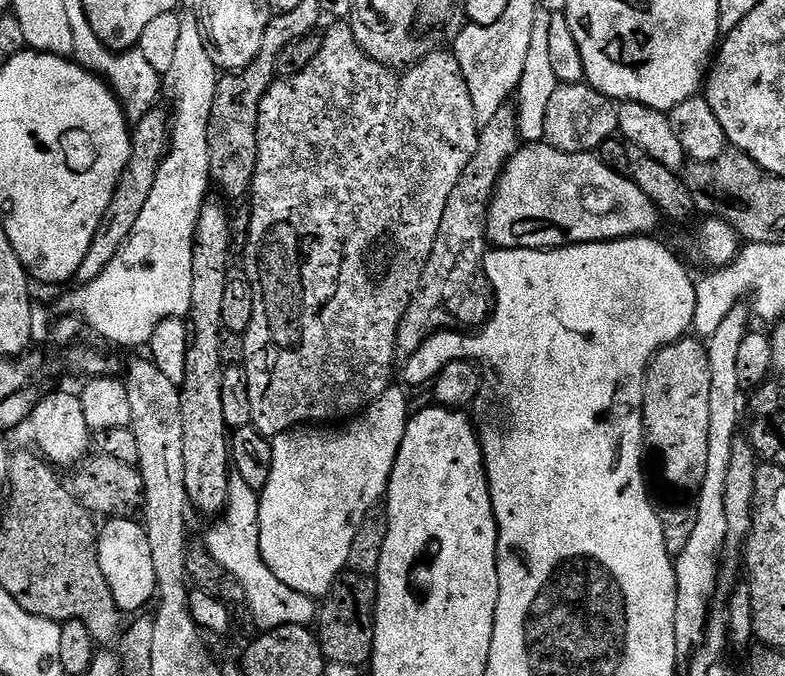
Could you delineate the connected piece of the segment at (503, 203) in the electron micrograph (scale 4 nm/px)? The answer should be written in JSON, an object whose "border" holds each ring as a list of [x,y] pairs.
{"border":[[[518,150],[510,158],[510,162],[504,168],[500,176],[500,184],[492,195],[492,205],[488,211],[488,239],[496,248],[569,248],[571,244],[600,244],[603,240],[625,240],[627,236],[646,236],[655,233],[655,228],[662,221],[662,213],[656,208],[656,204],[639,189],[628,176],[619,176],[614,170],[604,165],[599,155],[590,152],[557,152],[553,151],[552,172],[556,176],[528,176],[528,156],[524,150]]]}

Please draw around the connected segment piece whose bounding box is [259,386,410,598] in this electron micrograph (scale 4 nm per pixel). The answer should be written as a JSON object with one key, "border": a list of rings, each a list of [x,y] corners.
{"border":[[[393,386],[380,395],[370,407],[365,408],[359,416],[341,423],[339,426],[301,426],[293,428],[290,432],[283,432],[271,437],[272,441],[272,469],[270,478],[266,482],[260,497],[260,549],[262,558],[270,570],[278,577],[278,582],[286,582],[290,590],[298,590],[298,594],[306,594],[313,598],[323,598],[334,586],[334,582],[348,568],[350,558],[350,548],[353,545],[354,536],[358,534],[359,526],[366,518],[367,511],[381,503],[382,497],[388,490],[388,479],[392,476],[394,462],[398,458],[398,450],[402,446],[402,438],[406,434],[406,426],[410,415],[408,408],[408,396],[403,392],[405,389],[400,386]]]}

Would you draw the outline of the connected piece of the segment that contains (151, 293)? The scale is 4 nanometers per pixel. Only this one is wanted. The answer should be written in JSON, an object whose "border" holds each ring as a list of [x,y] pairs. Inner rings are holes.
{"border":[[[185,11],[180,21],[182,35],[181,41],[178,42],[178,55],[174,58],[174,66],[170,66],[166,73],[167,79],[176,80],[174,131],[170,151],[160,166],[154,190],[150,190],[150,198],[139,215],[128,241],[118,250],[118,254],[114,255],[114,260],[102,270],[102,274],[86,286],[77,287],[77,292],[60,295],[52,306],[55,317],[79,314],[89,329],[93,328],[102,339],[109,340],[120,348],[151,345],[154,334],[162,322],[170,318],[187,317],[190,310],[190,290],[194,287],[192,246],[196,239],[196,223],[200,217],[200,208],[209,195],[208,188],[210,189],[212,155],[208,149],[208,124],[212,120],[218,69],[208,52],[208,42],[203,28],[200,27],[199,15],[195,11]]]}

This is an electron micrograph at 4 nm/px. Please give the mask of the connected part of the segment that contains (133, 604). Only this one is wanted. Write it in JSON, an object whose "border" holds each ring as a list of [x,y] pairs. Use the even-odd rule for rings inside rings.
{"border":[[[112,518],[105,524],[108,525],[99,529],[96,541],[102,574],[106,574],[110,594],[114,594],[114,602],[119,606],[121,613],[140,612],[148,603],[153,603],[158,592],[148,532],[143,523],[132,518]]]}

